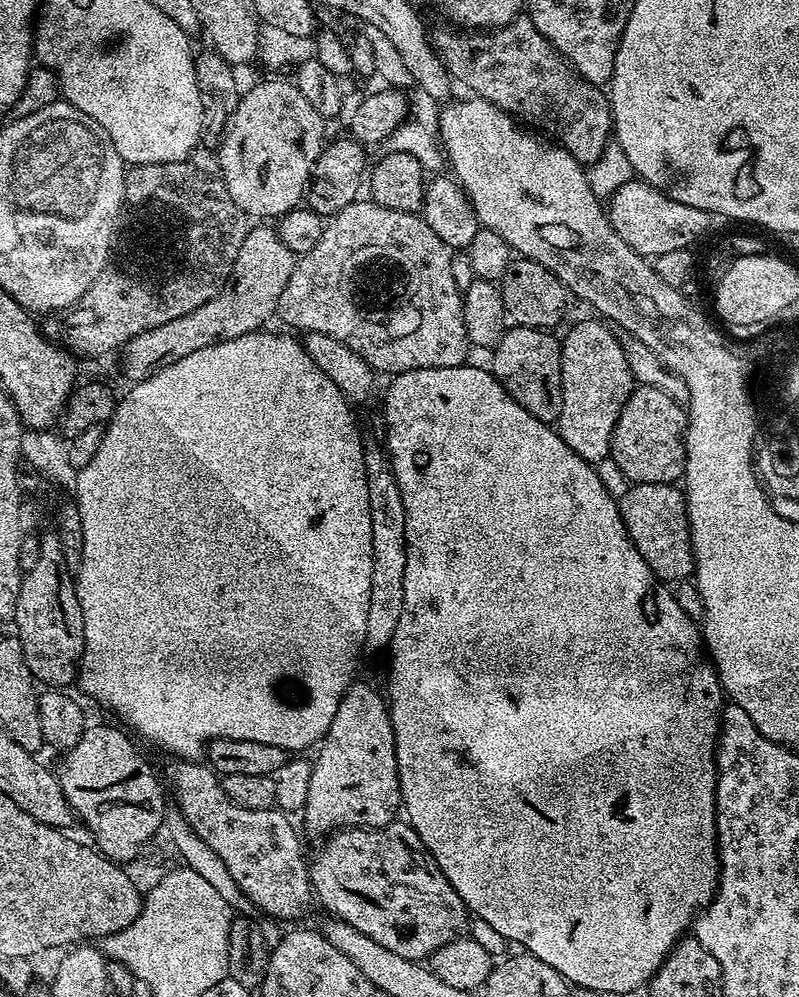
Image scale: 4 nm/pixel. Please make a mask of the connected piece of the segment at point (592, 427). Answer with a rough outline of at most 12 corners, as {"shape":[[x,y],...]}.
{"shape":[[603,319],[562,336],[562,442],[609,459],[634,387]]}

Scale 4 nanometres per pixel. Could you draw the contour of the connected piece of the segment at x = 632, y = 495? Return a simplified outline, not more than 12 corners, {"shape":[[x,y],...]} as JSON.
{"shape":[[632,484],[622,522],[661,582],[696,571],[676,484]]}

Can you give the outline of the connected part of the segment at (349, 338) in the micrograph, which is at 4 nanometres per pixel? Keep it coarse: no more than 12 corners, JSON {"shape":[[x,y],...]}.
{"shape":[[357,198],[277,319],[374,371],[459,368],[452,250]]}

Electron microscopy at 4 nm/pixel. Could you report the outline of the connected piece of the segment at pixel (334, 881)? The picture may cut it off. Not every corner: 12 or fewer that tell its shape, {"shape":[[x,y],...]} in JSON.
{"shape":[[407,822],[310,860],[329,917],[421,962],[470,913]]}

